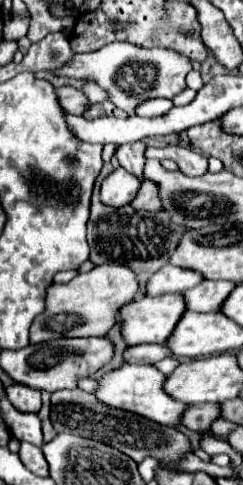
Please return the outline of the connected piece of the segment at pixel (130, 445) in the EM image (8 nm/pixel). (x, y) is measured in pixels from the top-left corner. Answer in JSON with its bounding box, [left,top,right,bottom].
[50,390,190,464]

